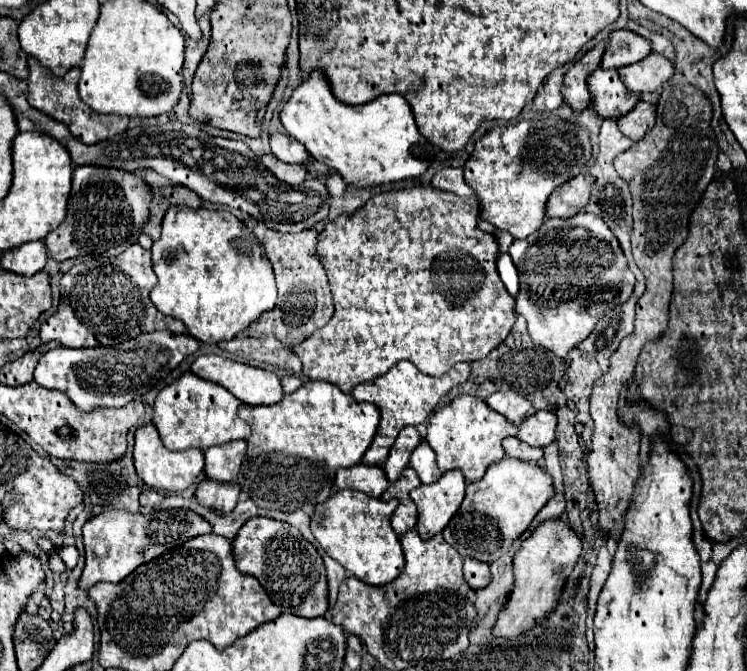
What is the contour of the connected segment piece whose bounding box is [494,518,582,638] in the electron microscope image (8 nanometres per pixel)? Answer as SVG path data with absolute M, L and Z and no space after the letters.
M554 518L544 520L530 538L522 542L522 548L514 556L514 590L510 594L510 600L506 608L500 612L498 622L494 626L494 634L502 638L516 638L524 630L532 628L536 622L540 622L550 610L556 606L556 600L564 588L566 578L570 576L578 556L582 552L582 540L572 530L568 520Z

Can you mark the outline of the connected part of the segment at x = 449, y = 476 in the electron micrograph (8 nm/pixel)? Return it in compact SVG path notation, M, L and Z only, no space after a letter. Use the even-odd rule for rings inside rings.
M460 470L444 472L442 478L428 486L418 486L410 498L418 506L418 534L428 540L440 534L464 500L466 480Z

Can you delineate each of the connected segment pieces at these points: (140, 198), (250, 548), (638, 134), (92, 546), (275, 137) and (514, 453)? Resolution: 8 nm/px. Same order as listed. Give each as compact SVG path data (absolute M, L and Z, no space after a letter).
M104 166L76 168L72 174L72 192L66 218L56 230L52 230L44 238L48 254L56 262L64 262L84 254L100 254L126 242L148 220L150 200L152 194L146 182L130 172Z
M250 518L232 542L236 568L258 578L270 600L280 612L302 618L320 618L328 610L328 584L322 558L316 548L302 538L302 534L286 522L272 518Z
M638 102L634 110L618 118L618 128L630 140L640 140L656 122L656 108L648 102Z
M110 510L90 518L84 524L84 548L86 566L78 586L90 590L98 582L122 582L140 564L158 558L170 548L184 544L186 540L208 534L212 526L190 510L154 510L150 514L132 514L124 510Z
M272 134L270 148L278 160L288 162L288 164L306 164L310 160L308 150L304 146L300 146L298 140L294 140L286 134Z
M506 438L504 440L504 450L508 456L524 460L524 462L538 462L542 458L542 448L532 448L524 442L520 442L518 438Z

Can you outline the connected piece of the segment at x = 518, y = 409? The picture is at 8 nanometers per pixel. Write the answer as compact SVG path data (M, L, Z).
M508 390L508 392L494 392L488 400L488 406L496 412L500 412L508 422L512 422L514 426L520 426L522 420L530 414L534 414L534 406L522 398L520 394Z

